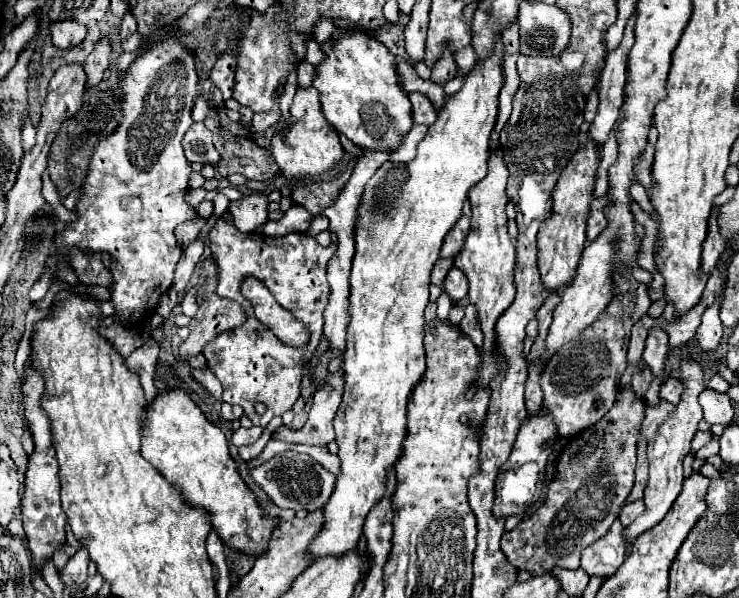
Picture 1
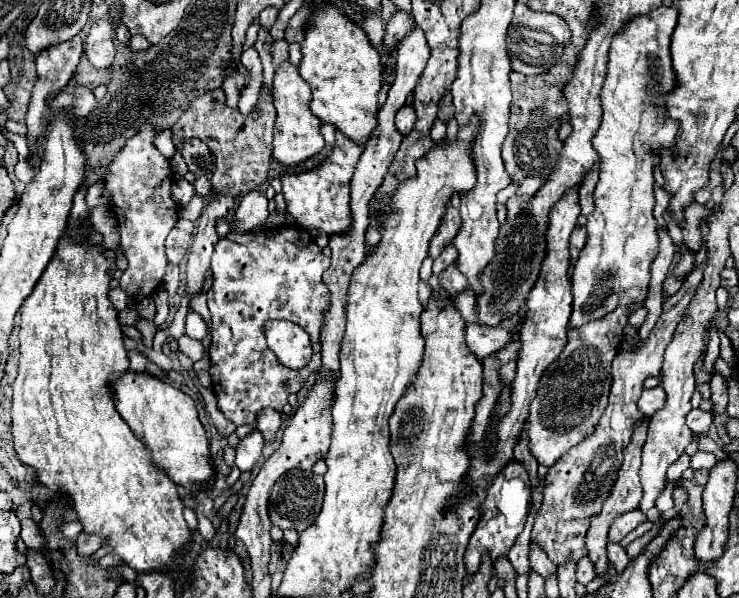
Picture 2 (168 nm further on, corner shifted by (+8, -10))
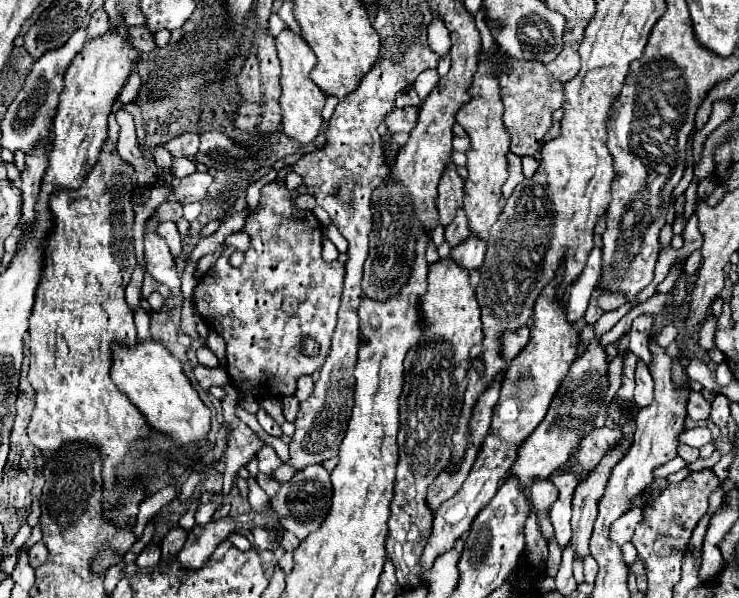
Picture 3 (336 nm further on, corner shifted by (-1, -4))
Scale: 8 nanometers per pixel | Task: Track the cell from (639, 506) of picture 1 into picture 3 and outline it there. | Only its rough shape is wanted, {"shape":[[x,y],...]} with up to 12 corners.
{"shape":[[643,509],[625,511],[611,525],[611,539],[621,547],[631,541]]}

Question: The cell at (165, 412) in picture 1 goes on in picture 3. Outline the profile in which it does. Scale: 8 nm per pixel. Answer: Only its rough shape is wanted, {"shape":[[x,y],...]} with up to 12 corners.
{"shape":[[159,341],[113,349],[111,379],[177,443],[209,409]]}

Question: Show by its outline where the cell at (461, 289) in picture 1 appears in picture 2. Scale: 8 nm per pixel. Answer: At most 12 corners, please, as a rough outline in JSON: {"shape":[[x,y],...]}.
{"shape":[[456,265],[444,269],[442,289],[450,297],[468,289],[468,281]]}

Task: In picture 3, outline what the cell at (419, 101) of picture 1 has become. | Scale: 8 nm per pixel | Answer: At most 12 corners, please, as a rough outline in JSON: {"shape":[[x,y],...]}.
{"shape":[[393,107],[383,123],[389,133],[417,125],[415,107]]}

